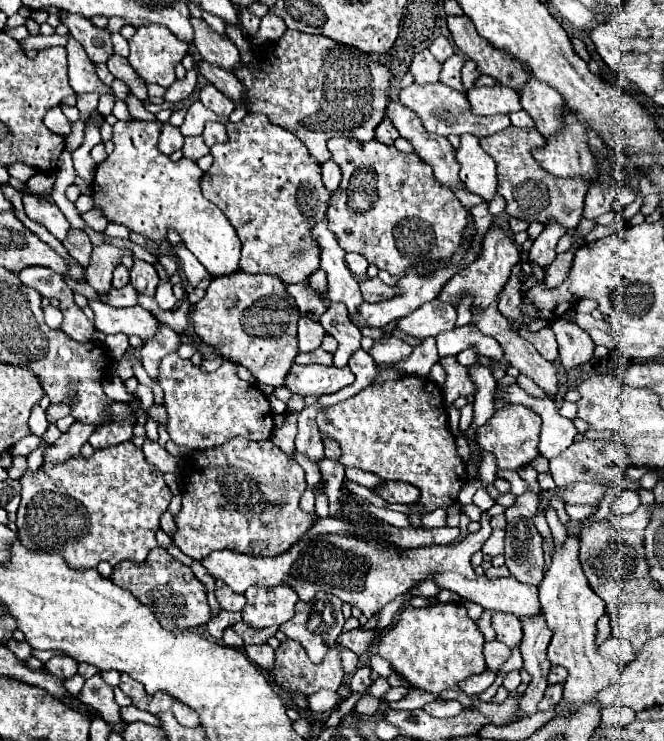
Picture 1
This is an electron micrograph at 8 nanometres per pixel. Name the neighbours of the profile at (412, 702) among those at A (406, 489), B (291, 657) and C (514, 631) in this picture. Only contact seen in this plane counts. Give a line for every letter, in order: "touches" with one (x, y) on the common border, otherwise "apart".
A: apart
B: apart
C: apart

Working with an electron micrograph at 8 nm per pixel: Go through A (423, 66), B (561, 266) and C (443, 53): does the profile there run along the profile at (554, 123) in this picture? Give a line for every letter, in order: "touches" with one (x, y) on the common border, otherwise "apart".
A: apart
B: apart
C: apart

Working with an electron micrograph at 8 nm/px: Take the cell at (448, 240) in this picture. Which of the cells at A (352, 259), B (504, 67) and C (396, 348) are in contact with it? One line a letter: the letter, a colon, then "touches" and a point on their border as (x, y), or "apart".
A: touches (359, 254)
B: apart
C: apart

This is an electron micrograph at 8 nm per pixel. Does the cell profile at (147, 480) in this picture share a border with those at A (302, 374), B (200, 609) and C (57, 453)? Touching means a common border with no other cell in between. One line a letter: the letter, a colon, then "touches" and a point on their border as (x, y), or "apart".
A: apart
B: touches (137, 562)
C: touches (62, 462)

